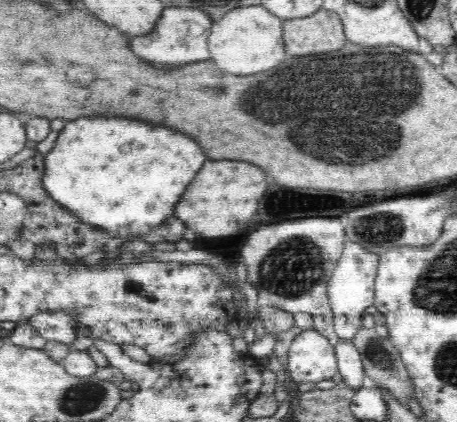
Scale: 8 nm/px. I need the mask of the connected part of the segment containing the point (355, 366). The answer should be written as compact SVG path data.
M342 340L335 346L338 373L343 377L343 384L354 391L368 385L361 356L354 343Z

